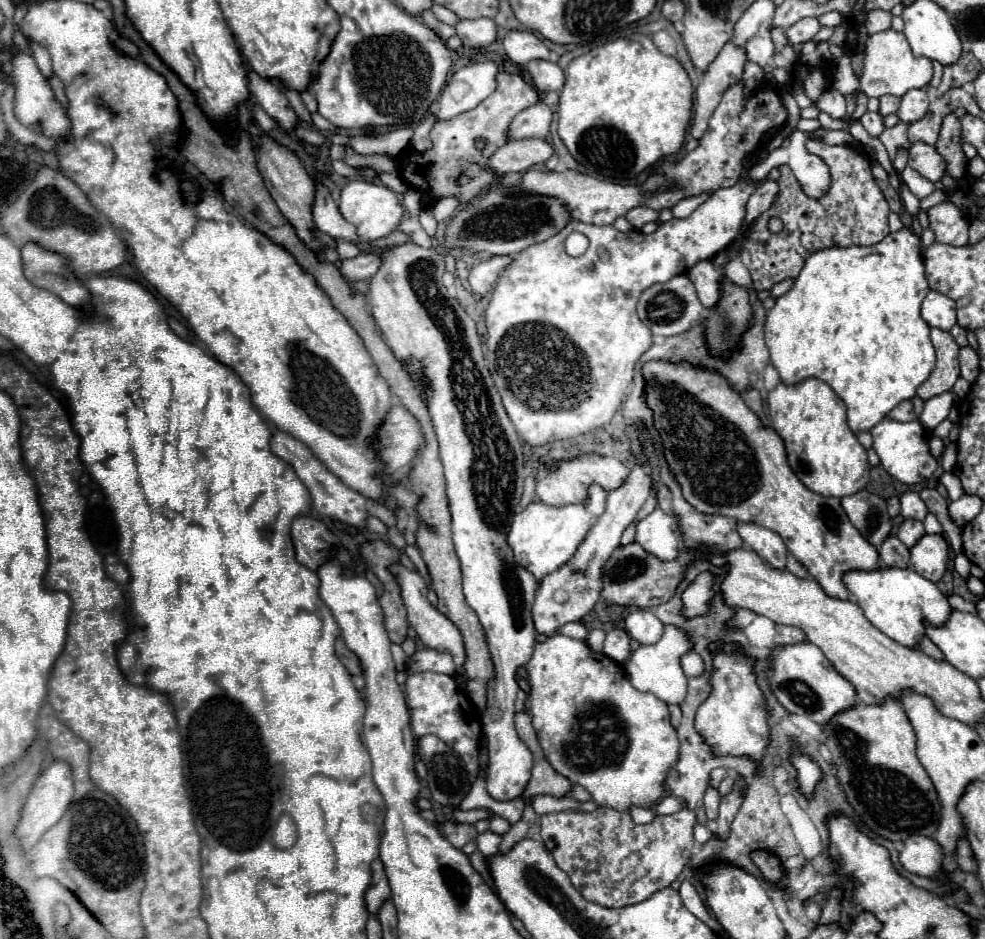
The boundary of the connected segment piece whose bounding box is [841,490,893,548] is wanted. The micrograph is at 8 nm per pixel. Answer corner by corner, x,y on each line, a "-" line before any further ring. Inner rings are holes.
867,490
857,492
853,496
845,496
841,500
843,510
847,512
851,524
873,544
879,548
883,540
891,534
893,524
887,514
887,506
881,498
869,494

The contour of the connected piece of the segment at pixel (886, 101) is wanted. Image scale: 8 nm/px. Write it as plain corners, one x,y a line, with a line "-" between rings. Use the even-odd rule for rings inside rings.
881,96
879,102
881,102
879,114
881,114
881,116
887,116
887,114
895,114
895,112
897,112
901,100
899,100
897,96

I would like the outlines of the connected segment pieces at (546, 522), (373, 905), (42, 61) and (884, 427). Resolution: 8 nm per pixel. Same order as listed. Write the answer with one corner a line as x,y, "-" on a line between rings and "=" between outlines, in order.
591,484
591,488
587,490
585,504
567,504
561,508
543,502
529,504
523,512
515,516
511,532
507,536
509,546
515,554
515,562
533,572
537,580
543,580
547,574
561,568
565,562
573,558
579,544
585,540
587,532
595,526
595,520
599,520
599,516
605,512
607,494
609,492
599,484
=
373,860
371,870
373,870
373,884
367,890
365,900
367,900
367,910
371,914
377,914
381,904
391,898
391,888
389,888
389,880
387,880
387,874
385,874
381,860
=
31,42
31,50
33,50
33,56
35,56
35,62
39,66
39,70
45,74
45,76
51,76
53,70
51,70
51,58
49,58
49,52
45,48
41,48
39,44
=
885,418
883,422
879,422
871,430
873,450
881,458
881,466
893,478
897,478
899,482
903,482
907,486
913,486
913,484
919,484
919,482
931,478
933,472
937,470
937,460
929,452
929,436
927,434
933,434
933,436
939,436
939,438
947,438
952,427
951,420
943,420
933,432
929,432
917,420
915,422
895,422
895,420

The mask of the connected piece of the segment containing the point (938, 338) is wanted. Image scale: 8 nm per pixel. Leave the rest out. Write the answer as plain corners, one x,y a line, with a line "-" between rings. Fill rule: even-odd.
931,328
931,342
937,350
937,366
931,376
919,386
917,396
929,400
953,388
955,380
959,378
959,346
955,344
953,336
945,330

